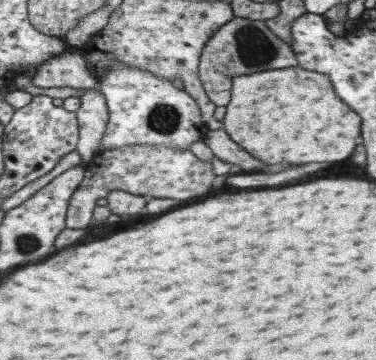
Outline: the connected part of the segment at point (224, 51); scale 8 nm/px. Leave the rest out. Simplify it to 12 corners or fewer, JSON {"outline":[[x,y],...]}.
{"outline":[[232,17],[202,47],[197,75],[214,106],[231,78],[288,68],[264,21]]}

